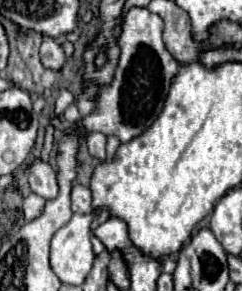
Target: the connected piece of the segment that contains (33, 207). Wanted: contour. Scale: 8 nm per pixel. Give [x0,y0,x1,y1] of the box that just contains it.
[24,193,46,221]

